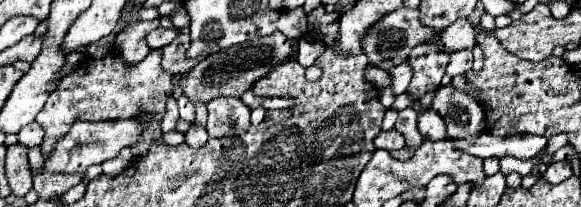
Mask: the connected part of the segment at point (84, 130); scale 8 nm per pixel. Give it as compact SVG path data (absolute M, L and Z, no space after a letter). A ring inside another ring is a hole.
M136 120L120 122L78 122L70 132L56 144L50 160L44 160L44 170L50 174L76 174L84 172L88 166L102 164L120 154L122 148L134 146L142 134L142 124Z

